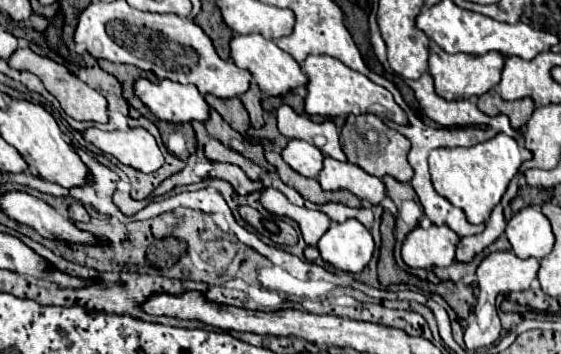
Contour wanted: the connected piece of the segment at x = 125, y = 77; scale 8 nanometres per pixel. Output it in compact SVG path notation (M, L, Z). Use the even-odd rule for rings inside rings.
M98 60L98 64L102 66L102 70L106 70L108 74L114 74L120 82L122 82L122 88L124 88L124 94L126 94L126 100L134 106L134 108L142 108L142 100L134 94L134 82L138 78L148 78L152 80L154 74L150 72L144 72L144 70L138 70L136 66L126 66L126 64L114 64L114 62L108 62L108 60Z

